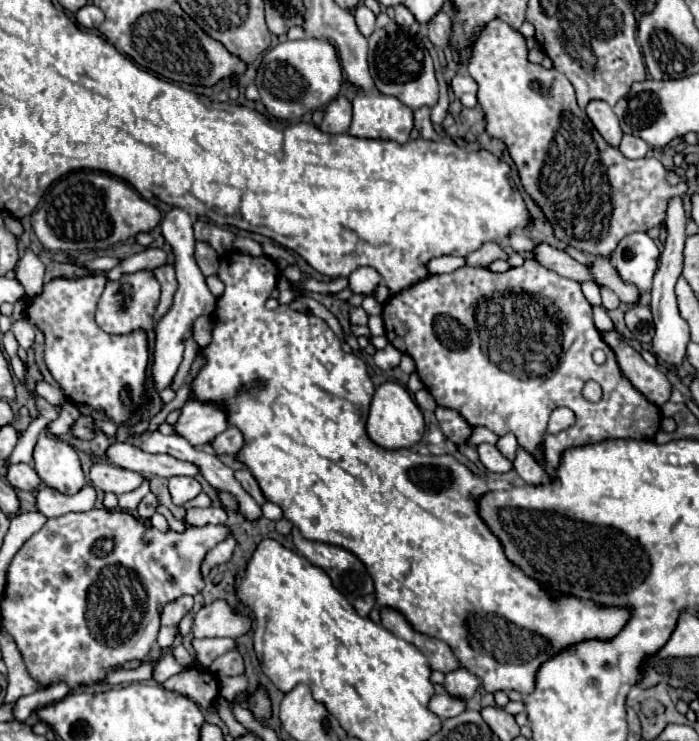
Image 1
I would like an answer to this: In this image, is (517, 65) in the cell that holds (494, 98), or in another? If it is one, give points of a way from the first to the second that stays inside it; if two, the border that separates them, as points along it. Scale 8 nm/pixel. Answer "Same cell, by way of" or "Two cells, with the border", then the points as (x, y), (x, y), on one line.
Same cell, by way of (494, 93), (501, 65)

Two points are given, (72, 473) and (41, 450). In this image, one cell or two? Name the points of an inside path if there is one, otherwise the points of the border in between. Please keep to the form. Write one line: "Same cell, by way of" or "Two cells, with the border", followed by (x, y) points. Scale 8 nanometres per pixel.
Same cell, by way of (55, 467)

